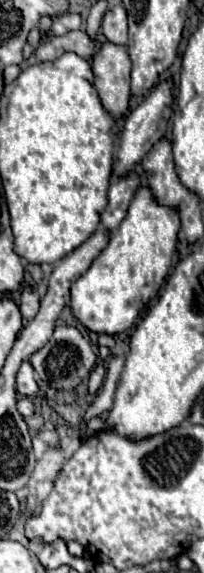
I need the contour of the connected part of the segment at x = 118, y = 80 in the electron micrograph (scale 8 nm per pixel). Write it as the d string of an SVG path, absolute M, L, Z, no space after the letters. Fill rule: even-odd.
M104 43L92 57L94 85L104 109L120 119L130 107L130 57L126 47Z

